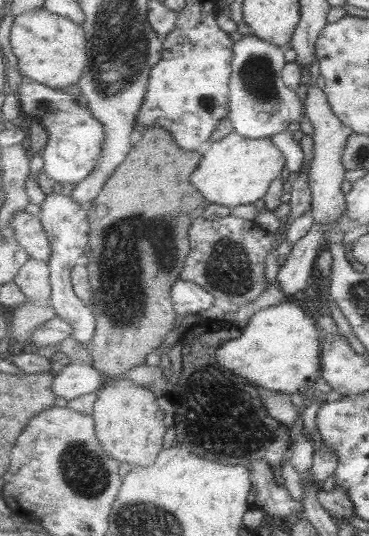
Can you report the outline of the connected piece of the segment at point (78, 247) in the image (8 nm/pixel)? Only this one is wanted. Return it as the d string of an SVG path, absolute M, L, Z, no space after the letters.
M56 188L52 191L52 194L46 195L40 206L39 218L48 231L47 234L53 247L49 259L53 287L53 295L50 299L52 307L56 310L57 316L72 325L73 338L84 346L91 345L97 329L95 315L74 292L71 280L72 270L76 267L76 264L83 261L84 249L92 240L90 237L90 209L81 203L76 203L71 196L56 193Z

